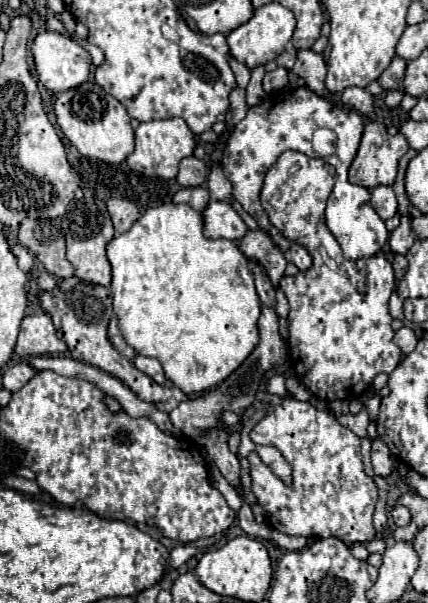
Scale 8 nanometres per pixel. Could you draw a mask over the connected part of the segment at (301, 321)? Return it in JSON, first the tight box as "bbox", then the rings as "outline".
{"bbox":[261,151,401,403],"outline":[[[285,151],[277,159],[277,163],[265,173],[265,181],[261,187],[261,205],[269,215],[271,225],[277,227],[285,239],[303,245],[313,259],[313,265],[307,271],[299,271],[293,277],[285,275],[279,281],[279,287],[287,295],[291,305],[289,353],[295,365],[295,373],[299,381],[317,399],[325,403],[337,399],[347,399],[347,401],[359,399],[379,373],[391,373],[401,361],[401,349],[393,343],[393,335],[395,335],[395,331],[391,329],[393,317],[389,315],[389,305],[387,305],[389,295],[395,287],[393,267],[383,255],[373,255],[357,261],[343,259],[339,243],[327,229],[325,215],[323,215],[333,183],[335,183],[335,171],[329,163],[325,163],[323,159],[307,157],[303,153]]]}

